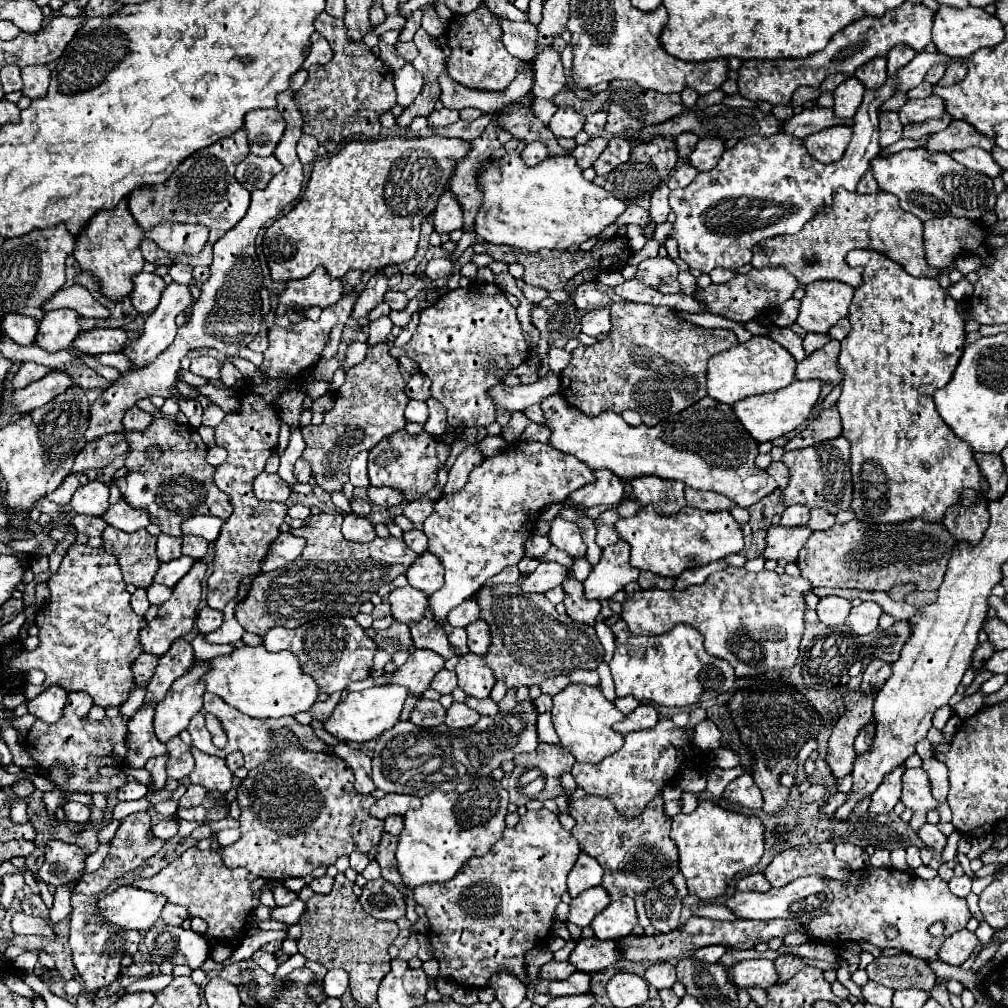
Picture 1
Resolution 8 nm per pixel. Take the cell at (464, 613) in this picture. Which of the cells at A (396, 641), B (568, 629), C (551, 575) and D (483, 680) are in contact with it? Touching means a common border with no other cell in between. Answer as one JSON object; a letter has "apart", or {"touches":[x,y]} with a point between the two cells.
{"A":"apart","B":{"touches":[478,605]},"C":"apart","D":"apart"}

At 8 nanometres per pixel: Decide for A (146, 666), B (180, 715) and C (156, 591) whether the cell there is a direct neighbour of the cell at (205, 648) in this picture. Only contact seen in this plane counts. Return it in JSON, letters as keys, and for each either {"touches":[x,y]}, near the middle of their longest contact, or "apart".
{"A":"apart","B":{"touches":[202,660]},"C":"apart"}

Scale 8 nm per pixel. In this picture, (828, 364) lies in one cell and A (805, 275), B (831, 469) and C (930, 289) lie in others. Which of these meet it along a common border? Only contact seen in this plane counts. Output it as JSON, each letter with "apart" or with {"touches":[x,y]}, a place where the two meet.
{"A":"apart","B":"apart","C":{"touches":[838,364]}}

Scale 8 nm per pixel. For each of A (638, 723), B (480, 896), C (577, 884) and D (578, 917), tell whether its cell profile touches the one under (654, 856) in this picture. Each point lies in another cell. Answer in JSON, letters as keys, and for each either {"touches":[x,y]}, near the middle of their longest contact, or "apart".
{"A":"apart","B":{"touches":[576,840]},"C":{"touches":[597,862]},"D":{"touches":[606,891]}}

